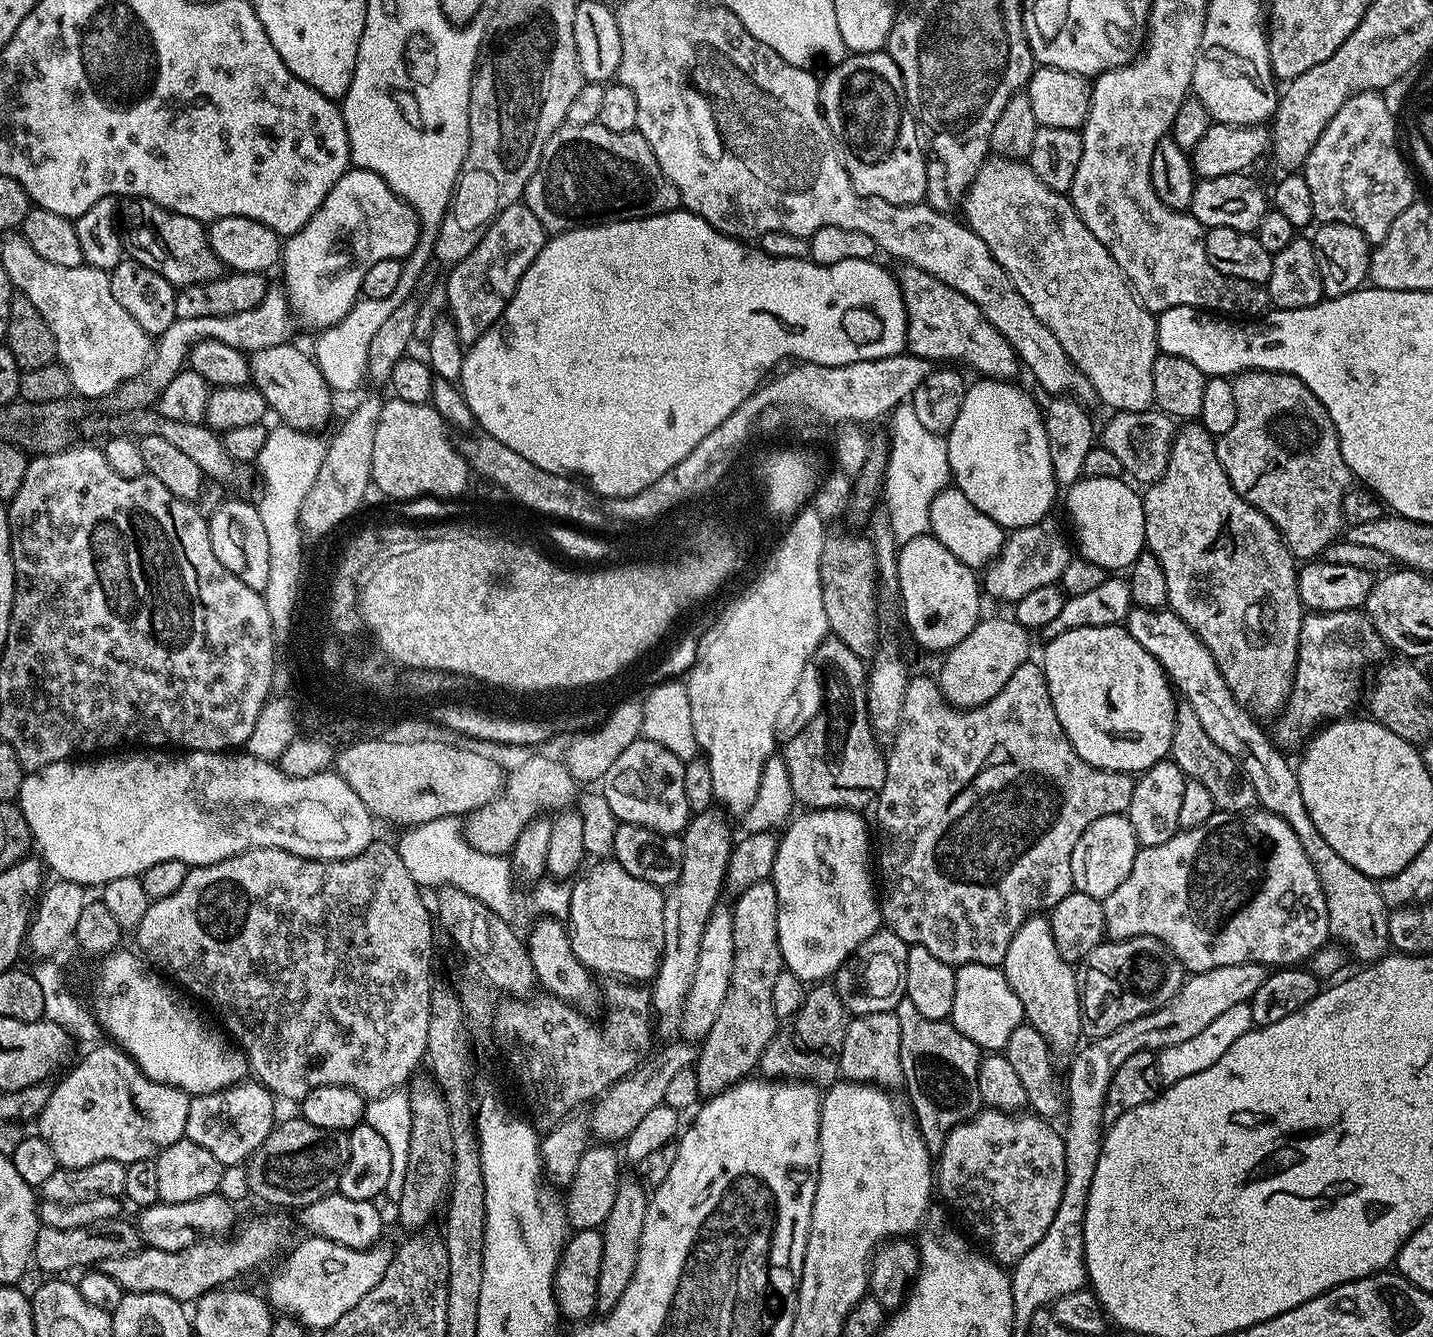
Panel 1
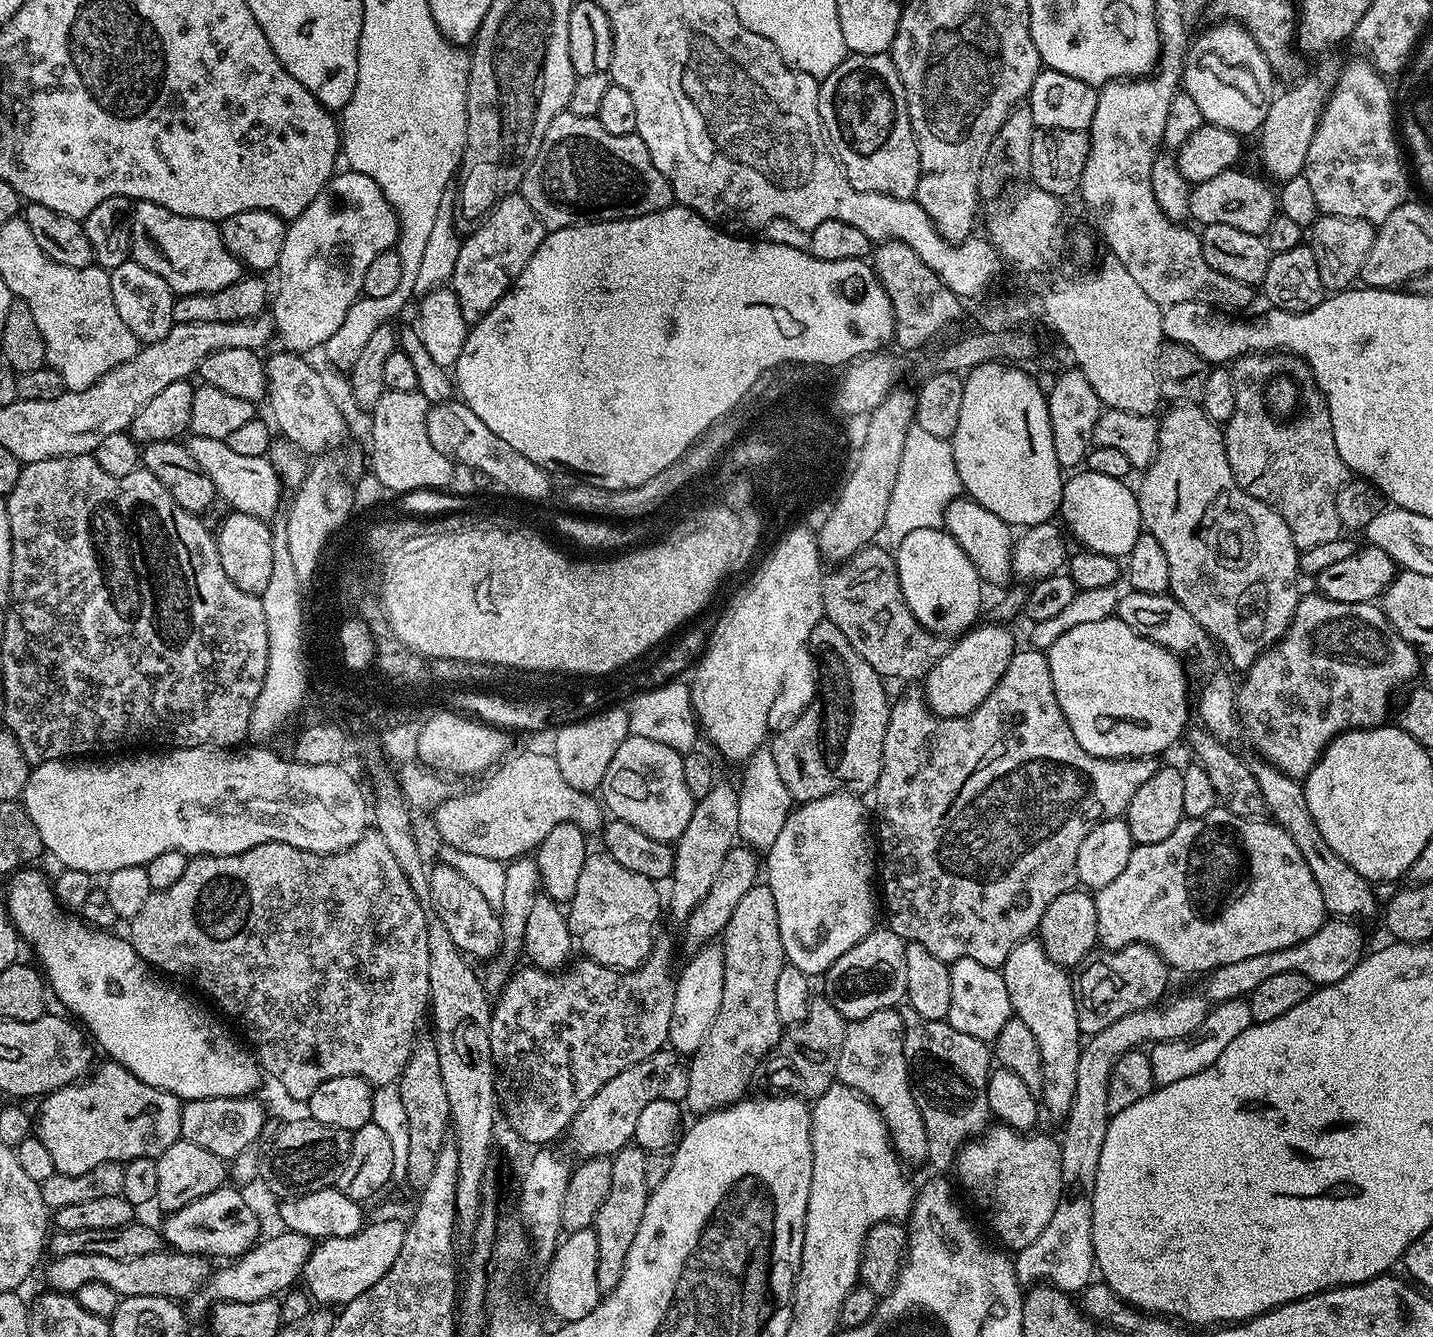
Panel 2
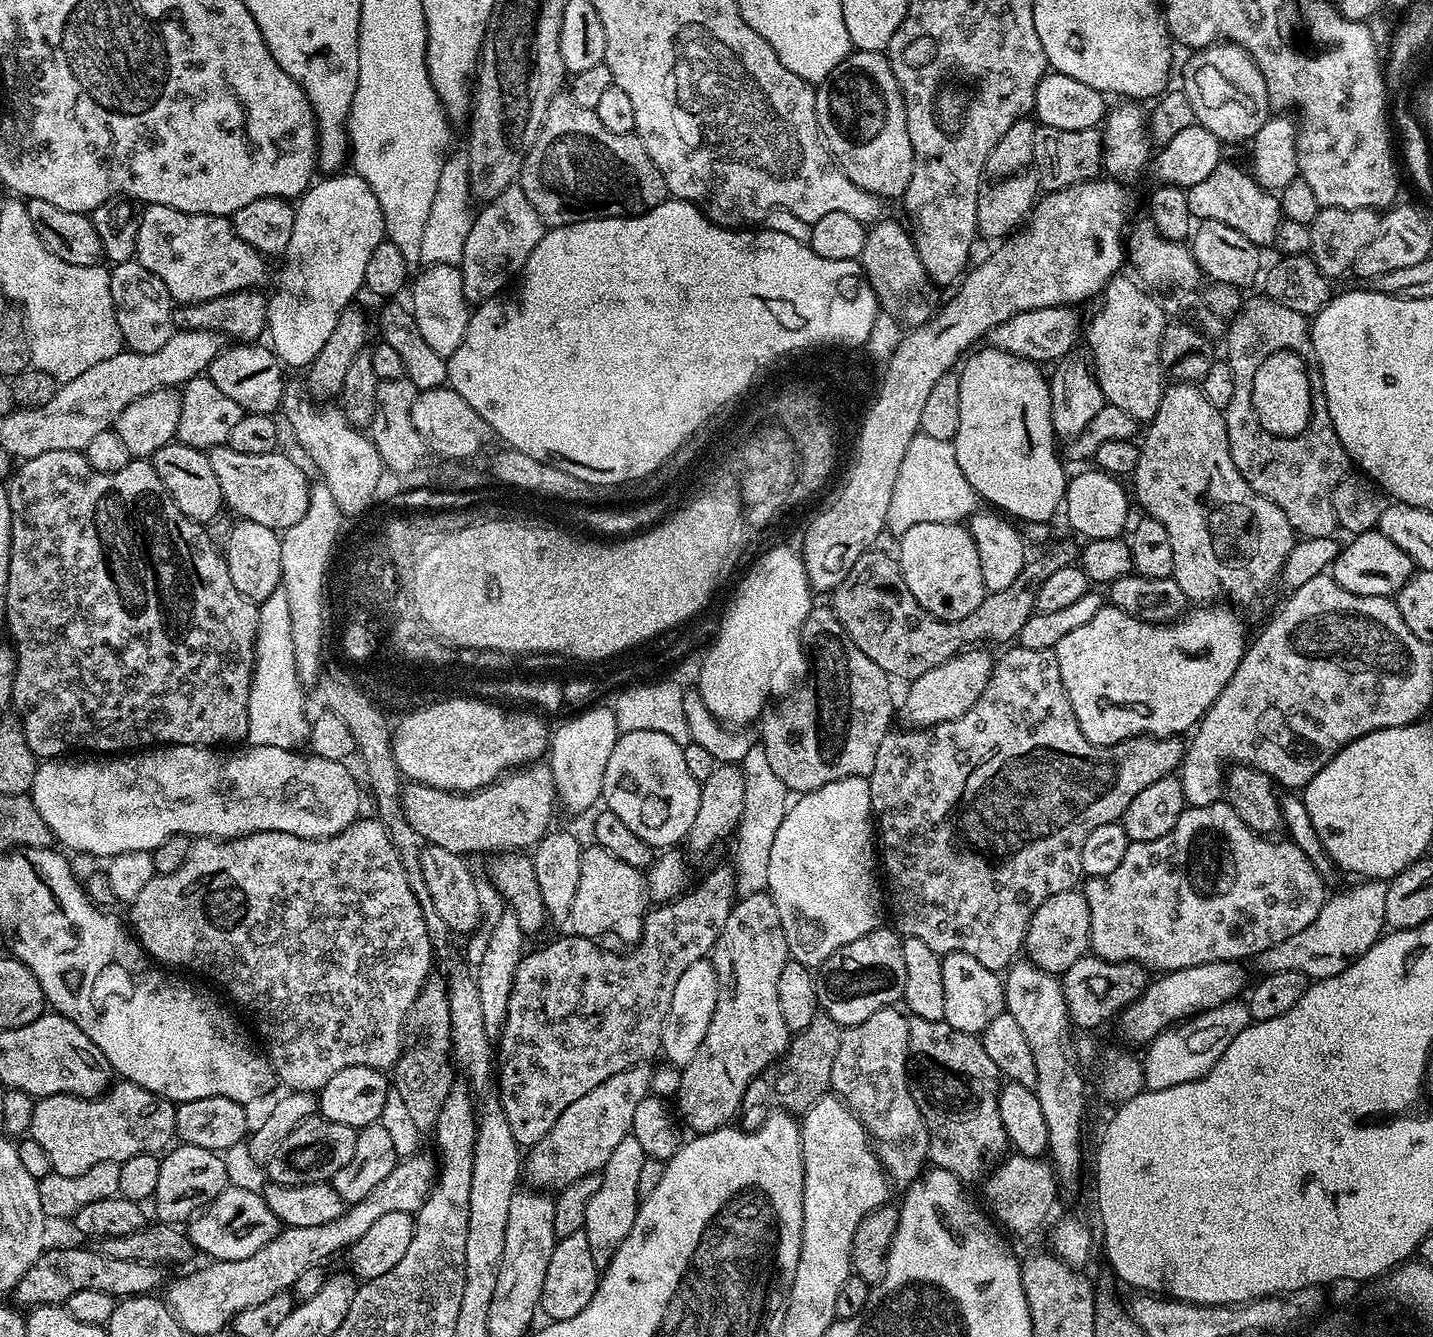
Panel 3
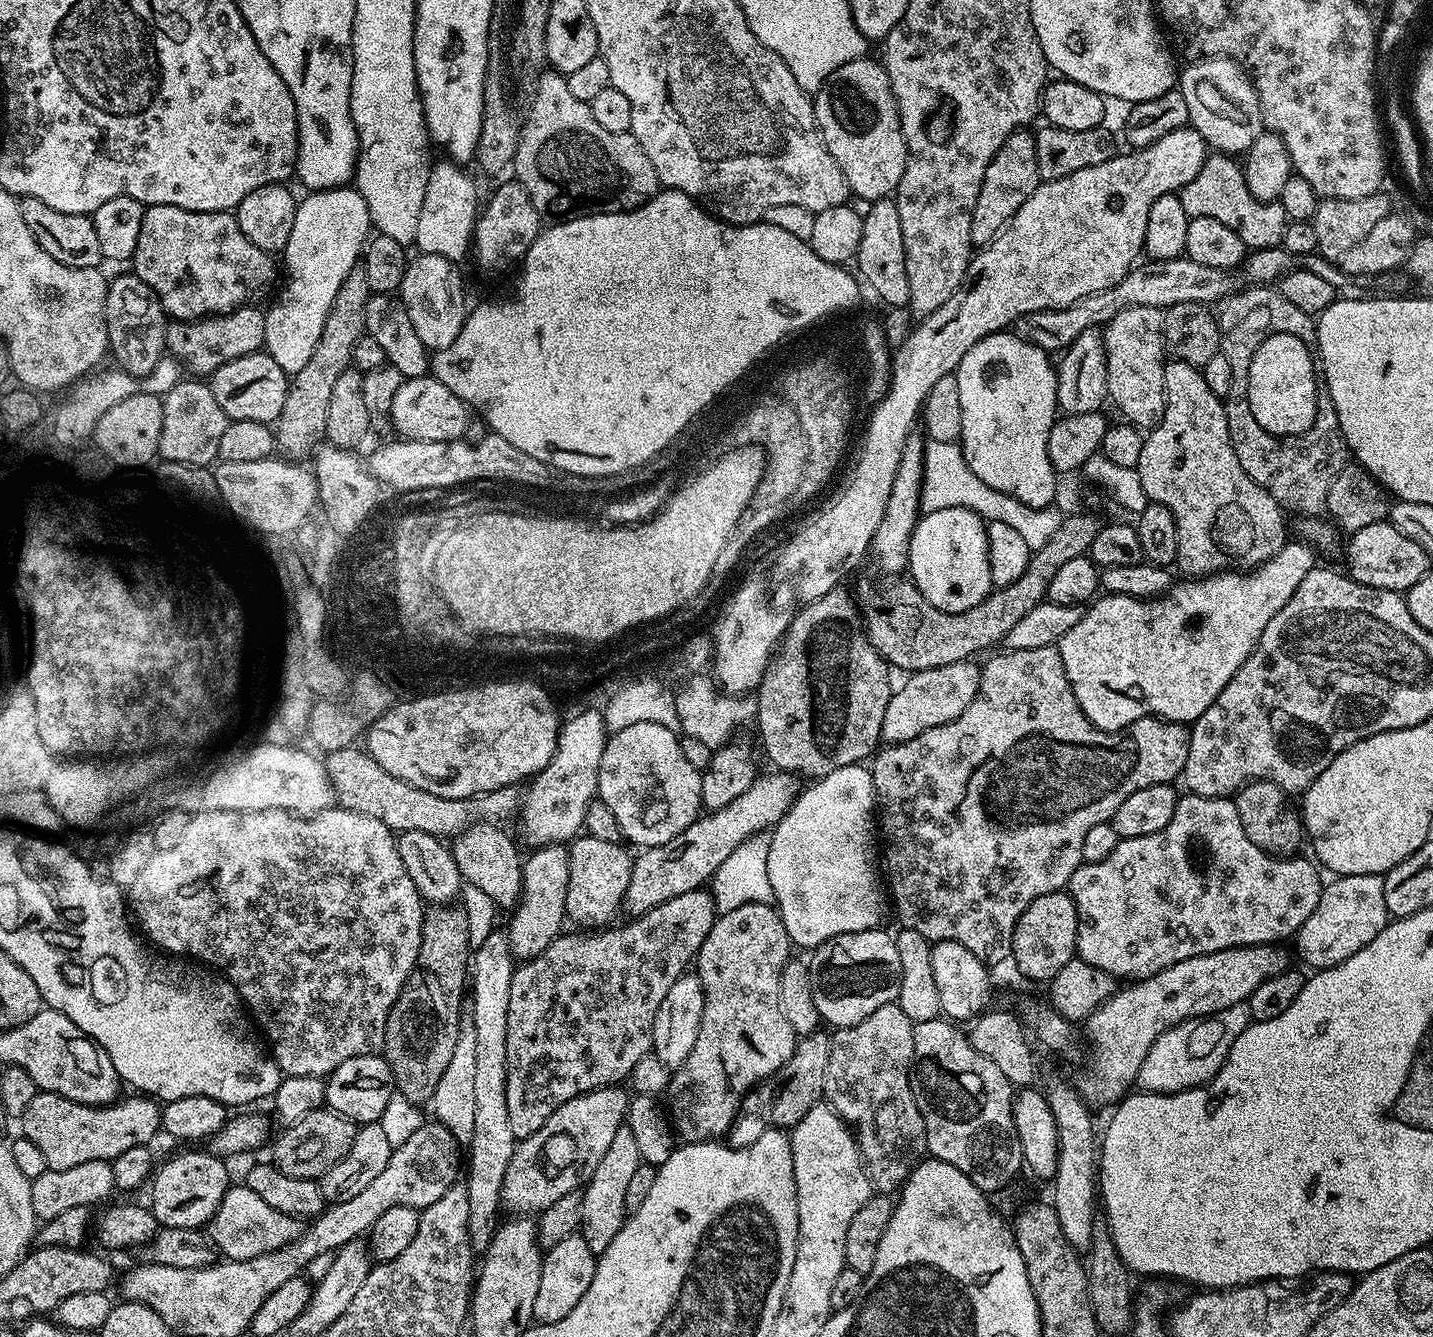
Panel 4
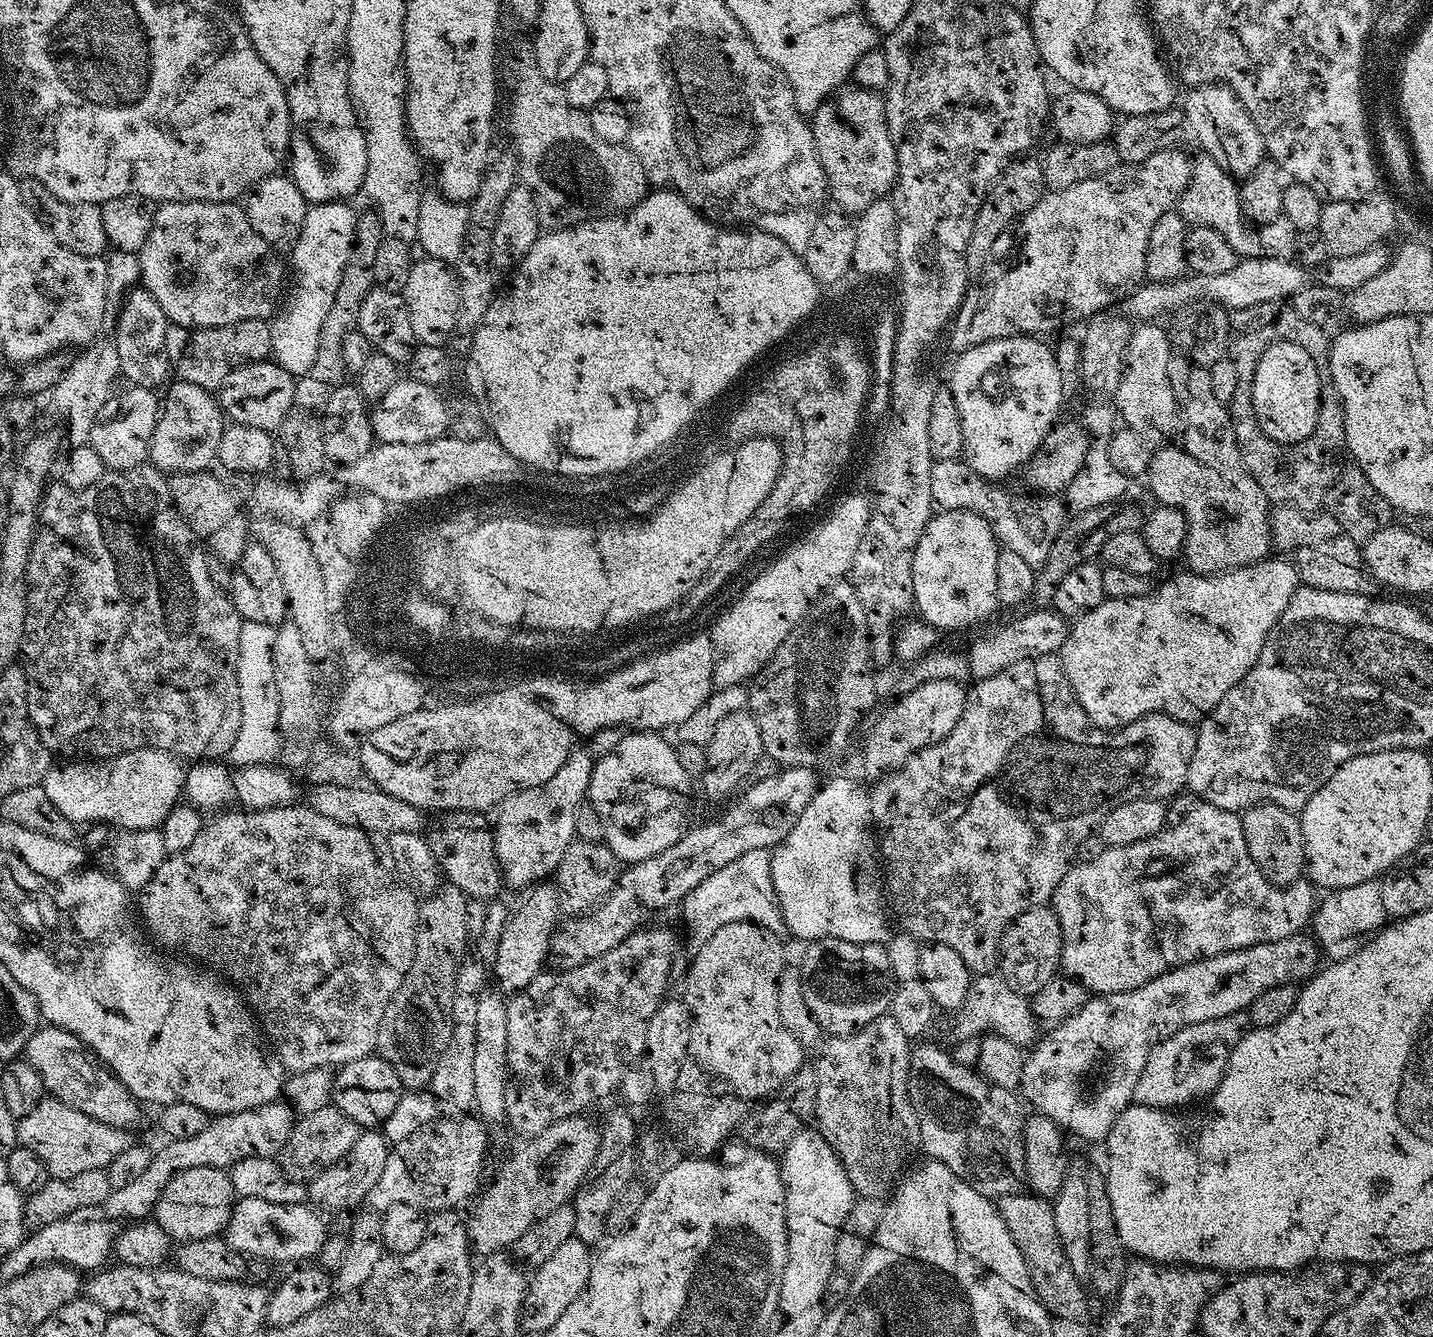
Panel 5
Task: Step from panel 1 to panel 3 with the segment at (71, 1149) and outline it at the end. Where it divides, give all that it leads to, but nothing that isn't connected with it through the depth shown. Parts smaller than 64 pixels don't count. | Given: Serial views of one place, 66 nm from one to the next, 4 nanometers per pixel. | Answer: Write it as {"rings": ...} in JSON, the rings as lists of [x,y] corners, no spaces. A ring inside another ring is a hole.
{"rings":[[[125,1079],[92,1100],[54,1094],[41,1096],[32,1105],[30,1138],[46,1150],[52,1171],[67,1176],[86,1174],[98,1162],[119,1162],[143,1152],[163,1153],[175,1134],[176,1104]]]}

